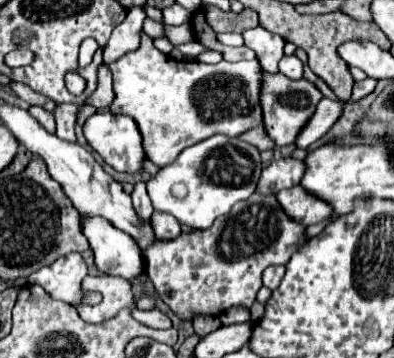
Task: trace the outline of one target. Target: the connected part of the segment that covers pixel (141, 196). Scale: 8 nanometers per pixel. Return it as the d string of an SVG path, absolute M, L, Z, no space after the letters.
M139 182L135 184L135 190L133 190L133 210L137 212L137 216L141 216L141 220L149 220L151 214L153 214L153 206L151 206L151 200L147 196L147 190L145 190L145 184Z

